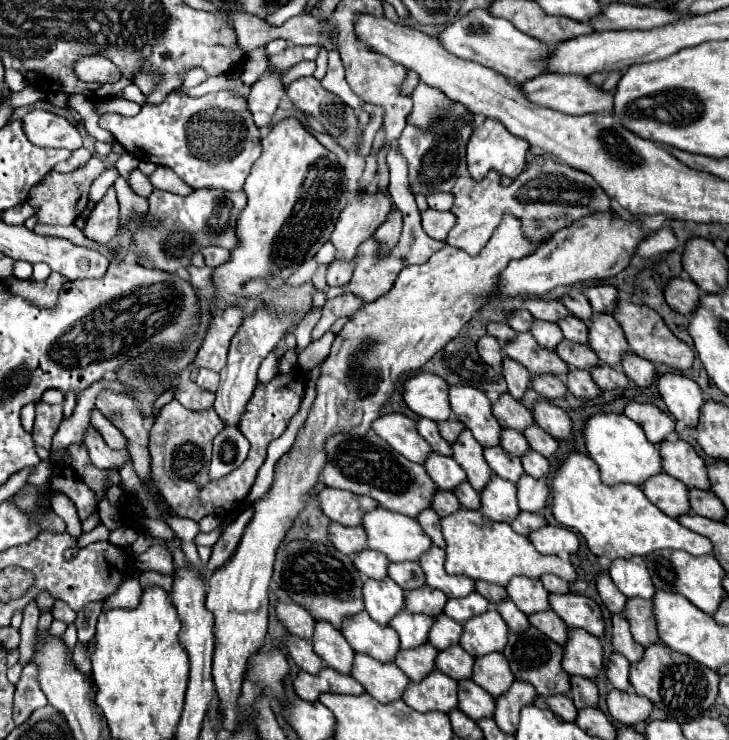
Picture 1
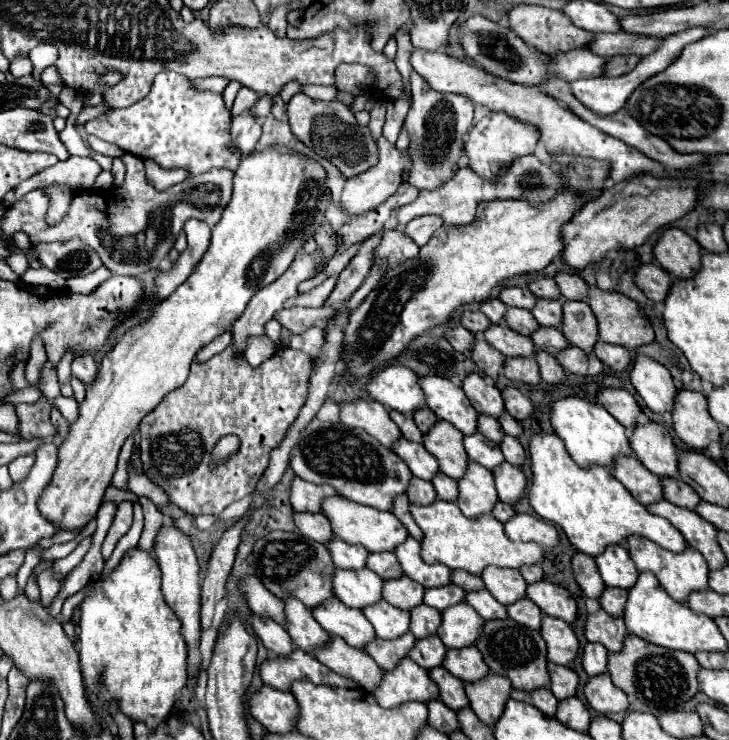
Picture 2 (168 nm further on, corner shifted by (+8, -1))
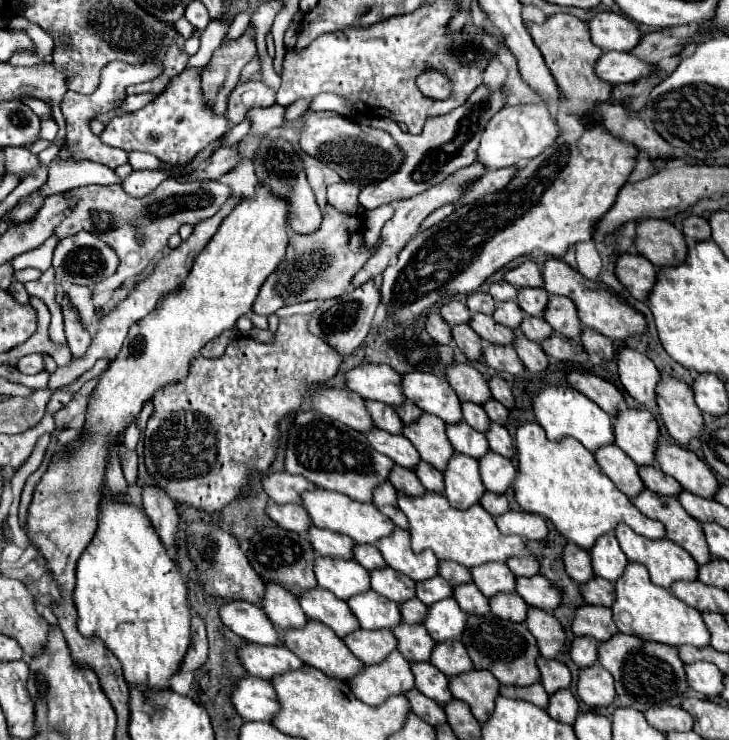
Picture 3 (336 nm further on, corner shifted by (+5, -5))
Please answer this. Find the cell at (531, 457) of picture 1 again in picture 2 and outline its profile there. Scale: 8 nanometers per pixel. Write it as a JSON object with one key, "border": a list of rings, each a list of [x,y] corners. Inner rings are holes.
{"border":[[[506,435],[504,441],[500,443],[500,449],[502,449],[506,461],[512,463],[512,465],[516,465],[516,467],[522,467],[522,463],[526,461],[526,451],[524,451],[524,447],[520,445],[520,441],[514,439],[514,437],[508,437],[508,435]]]}

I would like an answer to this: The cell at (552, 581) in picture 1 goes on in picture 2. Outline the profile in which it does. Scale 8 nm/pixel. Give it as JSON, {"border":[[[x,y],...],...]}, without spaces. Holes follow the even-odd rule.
{"border":[[[530,565],[528,569],[520,569],[520,573],[522,573],[522,577],[528,581],[528,583],[538,583],[538,581],[542,581],[542,567],[538,567],[538,565]]]}

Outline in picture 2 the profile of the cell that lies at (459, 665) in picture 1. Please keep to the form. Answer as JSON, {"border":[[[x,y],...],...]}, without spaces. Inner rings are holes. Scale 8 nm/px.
{"border":[[[434,635],[434,637],[426,637],[426,639],[420,639],[416,641],[414,649],[410,651],[410,659],[418,665],[422,665],[424,669],[434,669],[434,667],[440,667],[444,663],[444,657],[446,657],[446,647],[444,643]]]}

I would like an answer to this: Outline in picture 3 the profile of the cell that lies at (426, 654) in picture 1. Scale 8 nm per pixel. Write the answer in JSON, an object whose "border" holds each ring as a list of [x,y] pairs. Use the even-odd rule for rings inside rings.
{"border":[[[355,629],[347,637],[343,637],[343,643],[349,647],[349,651],[361,659],[363,663],[379,663],[395,649],[395,637],[389,629]]]}

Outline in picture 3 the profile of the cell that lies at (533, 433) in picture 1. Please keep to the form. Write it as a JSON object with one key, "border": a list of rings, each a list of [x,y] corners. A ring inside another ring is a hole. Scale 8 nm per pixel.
{"border":[[[489,399],[487,403],[483,403],[483,409],[485,409],[485,413],[489,415],[489,419],[491,419],[491,421],[499,421],[501,425],[505,425],[509,411],[507,411],[507,407],[503,407],[499,401]]]}

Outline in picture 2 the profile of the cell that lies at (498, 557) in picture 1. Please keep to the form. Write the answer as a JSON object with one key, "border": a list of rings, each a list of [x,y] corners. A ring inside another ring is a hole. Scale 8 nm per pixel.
{"border":[[[438,499],[436,503],[426,505],[426,507],[412,505],[412,517],[424,531],[422,559],[426,563],[442,563],[442,565],[448,565],[450,569],[464,569],[472,575],[480,575],[490,565],[520,569],[522,565],[542,565],[544,563],[544,551],[540,545],[510,541],[504,533],[504,525],[500,521],[496,521],[490,515],[478,517],[478,519],[468,519],[462,515],[462,511],[456,503]]]}

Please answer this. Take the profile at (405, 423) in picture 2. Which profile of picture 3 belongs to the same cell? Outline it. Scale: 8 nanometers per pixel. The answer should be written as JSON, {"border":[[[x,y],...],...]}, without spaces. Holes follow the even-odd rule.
{"border":[[[367,401],[367,411],[375,423],[375,427],[389,431],[389,433],[401,433],[403,421],[399,421],[399,417],[395,417],[395,411],[379,401]]]}

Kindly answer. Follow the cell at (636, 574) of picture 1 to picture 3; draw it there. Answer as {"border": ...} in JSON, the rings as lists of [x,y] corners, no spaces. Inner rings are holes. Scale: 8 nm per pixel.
{"border":[[[605,533],[603,537],[599,537],[595,545],[589,549],[589,555],[591,555],[593,573],[611,583],[619,579],[619,573],[623,573],[627,565],[627,557],[621,551],[617,537],[613,533]]]}

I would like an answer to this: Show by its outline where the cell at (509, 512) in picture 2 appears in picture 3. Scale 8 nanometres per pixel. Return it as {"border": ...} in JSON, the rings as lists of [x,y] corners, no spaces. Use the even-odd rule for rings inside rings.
{"border":[[[485,491],[483,497],[479,499],[479,503],[485,507],[485,511],[489,511],[493,517],[509,511],[509,503],[507,503],[507,497],[505,495],[497,495],[497,493],[491,493],[491,491]]]}

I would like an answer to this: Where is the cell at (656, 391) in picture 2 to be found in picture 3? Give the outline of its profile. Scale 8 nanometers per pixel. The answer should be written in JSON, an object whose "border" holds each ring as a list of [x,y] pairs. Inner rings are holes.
{"border":[[[621,347],[617,351],[617,373],[621,385],[635,401],[641,405],[655,403],[655,385],[659,383],[661,373],[647,355]]]}

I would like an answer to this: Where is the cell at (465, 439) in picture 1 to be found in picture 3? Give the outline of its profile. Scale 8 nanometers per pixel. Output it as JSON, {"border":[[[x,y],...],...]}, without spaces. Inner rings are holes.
{"border":[[[421,413],[419,419],[403,425],[403,437],[413,443],[423,461],[431,463],[439,471],[445,469],[453,449],[445,435],[445,423],[439,417],[431,413]]]}

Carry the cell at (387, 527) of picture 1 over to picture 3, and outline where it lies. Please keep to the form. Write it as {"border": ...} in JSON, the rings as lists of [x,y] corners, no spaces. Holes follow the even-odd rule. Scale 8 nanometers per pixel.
{"border":[[[317,487],[313,491],[303,491],[301,501],[303,501],[303,507],[309,513],[313,525],[319,525],[321,529],[331,529],[335,533],[349,535],[355,543],[375,545],[379,539],[387,537],[387,533],[391,533],[391,529],[395,529],[395,525],[391,521],[387,521],[387,517],[383,517],[379,513],[379,509],[375,509],[373,503],[353,501],[347,495],[337,493],[337,491],[325,491],[325,489]]]}

